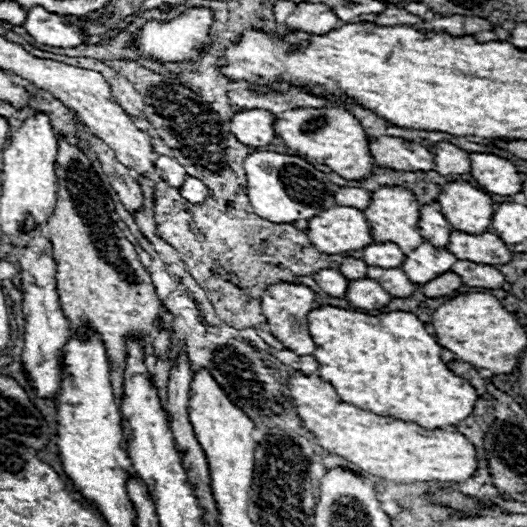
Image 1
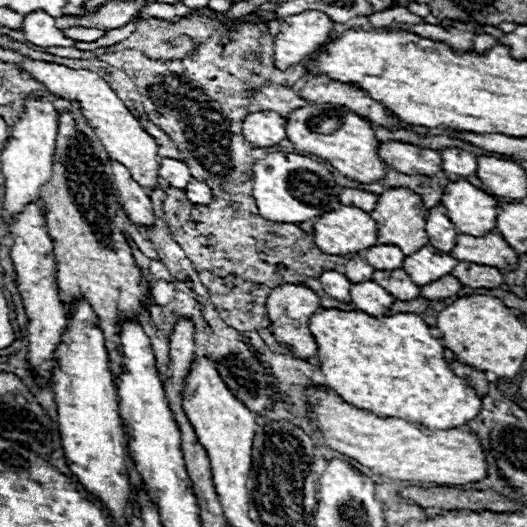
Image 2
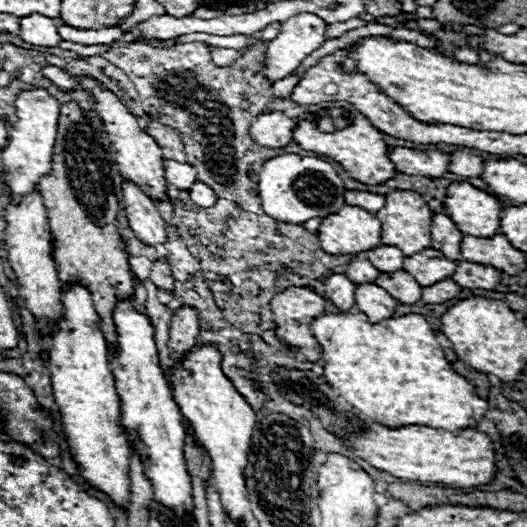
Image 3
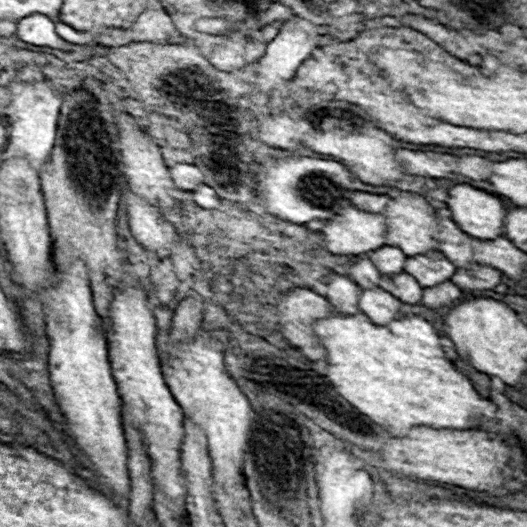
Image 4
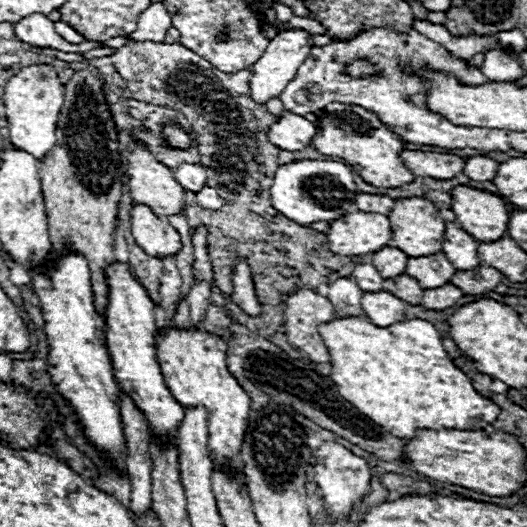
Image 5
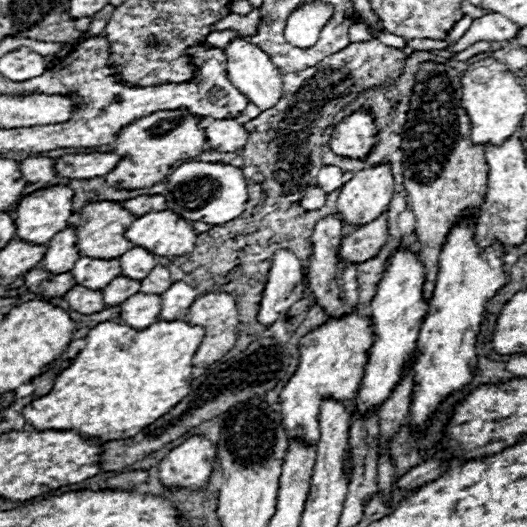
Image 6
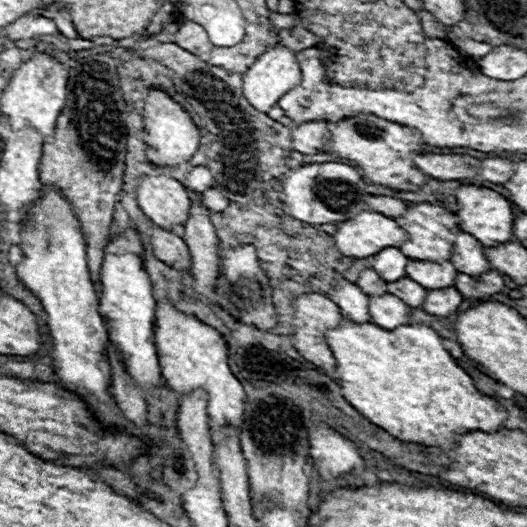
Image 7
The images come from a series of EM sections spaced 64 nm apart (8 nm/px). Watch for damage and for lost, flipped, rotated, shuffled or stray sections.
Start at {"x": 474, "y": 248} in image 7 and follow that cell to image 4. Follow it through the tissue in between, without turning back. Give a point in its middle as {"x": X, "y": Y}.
{"x": 453, "y": 243}

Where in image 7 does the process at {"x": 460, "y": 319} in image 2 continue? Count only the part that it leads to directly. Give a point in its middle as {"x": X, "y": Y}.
{"x": 494, "y": 335}

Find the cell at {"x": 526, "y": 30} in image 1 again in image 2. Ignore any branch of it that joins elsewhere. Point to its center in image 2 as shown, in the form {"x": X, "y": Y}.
{"x": 524, "y": 40}

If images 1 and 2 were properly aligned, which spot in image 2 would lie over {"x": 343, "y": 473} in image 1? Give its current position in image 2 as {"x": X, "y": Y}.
{"x": 343, "y": 473}

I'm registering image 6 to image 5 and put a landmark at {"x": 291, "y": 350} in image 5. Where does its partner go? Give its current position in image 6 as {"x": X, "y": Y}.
{"x": 235, "y": 350}

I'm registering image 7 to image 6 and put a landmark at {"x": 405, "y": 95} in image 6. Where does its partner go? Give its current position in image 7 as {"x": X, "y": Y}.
{"x": 121, "y": 95}

